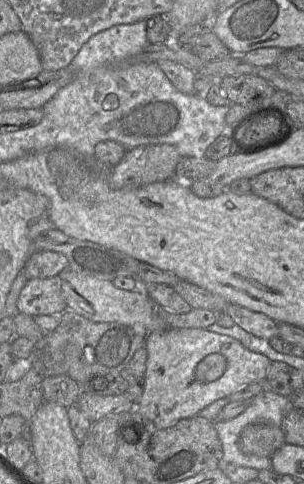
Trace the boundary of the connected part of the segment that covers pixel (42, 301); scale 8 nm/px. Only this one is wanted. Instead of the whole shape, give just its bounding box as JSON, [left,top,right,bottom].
[17,276,67,316]

